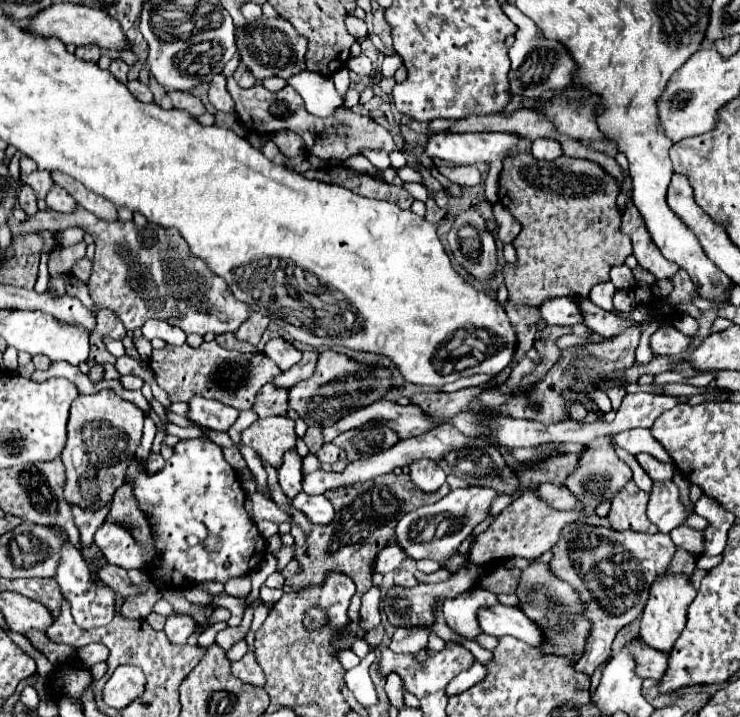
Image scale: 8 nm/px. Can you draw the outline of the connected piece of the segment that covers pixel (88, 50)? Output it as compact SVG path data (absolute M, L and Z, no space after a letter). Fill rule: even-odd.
M78 46L74 54L76 54L78 58L82 58L82 60L98 62L98 58L100 58L100 48L98 48L98 46Z

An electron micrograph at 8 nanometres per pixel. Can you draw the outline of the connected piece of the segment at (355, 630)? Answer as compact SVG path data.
M390 472L384 476L376 476L368 482L360 482L360 484L352 484L348 488L338 488L338 490L326 492L324 496L332 502L332 506L336 510L336 518L328 526L316 526L308 520L306 514L292 508L292 500L286 498L286 494L282 494L282 488L270 490L272 500L278 504L278 508L292 514L290 534L296 538L296 560L302 566L302 572L298 576L292 576L286 580L284 592L300 590L308 584L320 584L322 578L326 576L326 572L330 572L330 570L348 574L356 584L356 594L352 598L352 604L348 610L350 628L344 632L344 648L350 648L356 638L364 636L364 630L358 626L360 598L374 586L372 584L374 558L378 556L378 550L382 550L390 542L394 542L394 526L398 524L398 518L402 518L402 514L408 514L410 510L416 510L424 504L434 504L448 492L450 492L450 486L444 484L438 490L438 494L422 494L422 490L418 490L418 486L414 486L414 482L410 482L408 474L396 476L394 472Z

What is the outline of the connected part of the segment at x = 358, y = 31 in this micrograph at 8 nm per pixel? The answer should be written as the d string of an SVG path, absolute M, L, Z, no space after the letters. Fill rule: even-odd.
M352 14L346 16L346 28L348 28L348 32L350 32L352 36L366 36L366 34L368 34L366 22L360 20L360 18L356 18L356 16L352 16Z

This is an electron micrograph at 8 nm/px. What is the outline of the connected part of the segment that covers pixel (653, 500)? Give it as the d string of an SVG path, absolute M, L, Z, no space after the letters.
M672 480L654 482L646 512L660 532L670 532L680 526L686 518L686 510L678 500L678 486Z

